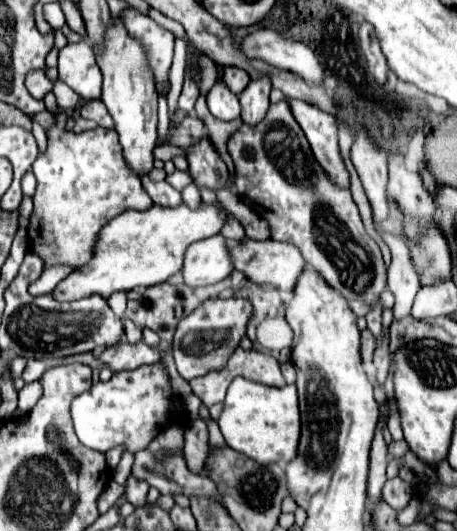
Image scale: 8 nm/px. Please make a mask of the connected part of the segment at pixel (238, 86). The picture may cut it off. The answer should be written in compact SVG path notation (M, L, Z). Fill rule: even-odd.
M225 68L223 70L223 82L227 84L227 88L233 92L233 94L241 94L245 90L245 86L249 84L249 74L241 68Z

